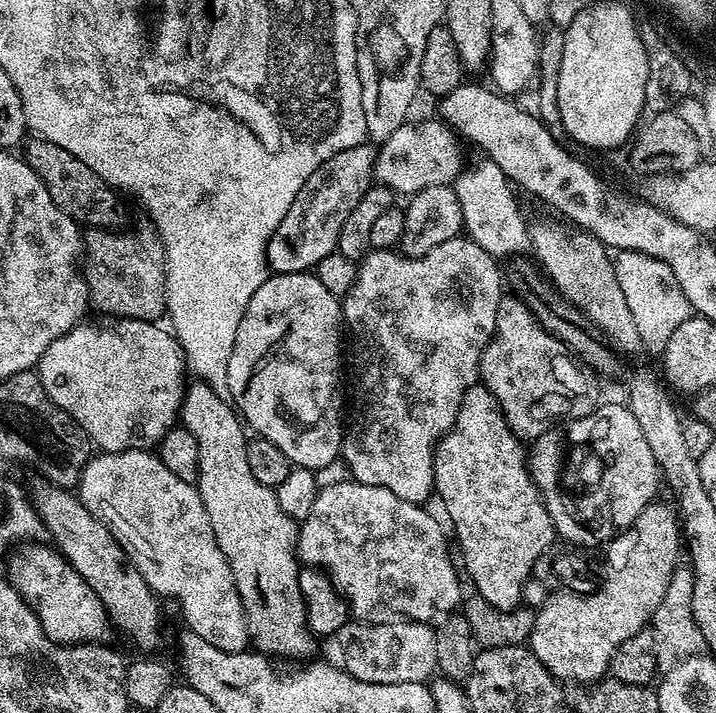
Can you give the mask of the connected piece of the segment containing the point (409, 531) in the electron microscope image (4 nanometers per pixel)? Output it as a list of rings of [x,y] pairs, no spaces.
[[[343,478],[317,491],[314,506],[305,520],[299,521],[300,537],[296,543],[299,559],[309,568],[323,568],[332,577],[349,613],[357,621],[373,618],[403,618],[436,622],[461,607],[460,576],[448,553],[449,537],[444,536],[424,506],[411,504],[382,486],[366,486]]]

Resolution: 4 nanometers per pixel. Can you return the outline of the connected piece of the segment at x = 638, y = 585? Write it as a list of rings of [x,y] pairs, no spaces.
[[[658,503],[648,504],[632,525],[607,542],[604,568],[608,573],[595,591],[588,595],[553,591],[535,613],[530,649],[557,681],[573,680],[573,685],[591,686],[605,679],[614,650],[626,638],[634,638],[634,634],[649,627],[662,594],[666,594],[672,571],[678,567],[676,551],[682,548],[677,509],[671,503]]]

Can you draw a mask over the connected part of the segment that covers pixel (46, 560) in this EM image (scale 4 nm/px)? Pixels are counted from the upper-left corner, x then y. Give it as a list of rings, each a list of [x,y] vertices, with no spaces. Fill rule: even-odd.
[[[24,542],[19,546],[21,548],[8,560],[6,579],[38,618],[46,635],[55,644],[95,644],[103,641],[108,628],[110,632],[110,621],[98,594],[86,586],[83,578],[55,547],[44,542]]]

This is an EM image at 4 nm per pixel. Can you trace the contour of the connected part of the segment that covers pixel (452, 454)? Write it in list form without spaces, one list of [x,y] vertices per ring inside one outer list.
[[[477,382],[474,386],[470,386],[470,390],[466,390],[466,394],[462,394],[462,402],[458,406],[458,414],[456,415],[456,421],[454,422],[452,428],[448,431],[448,433],[445,434],[444,437],[441,438],[441,440],[436,444],[435,448],[432,449],[432,453],[434,454],[434,492],[437,497],[440,497],[441,500],[446,504],[447,512],[450,513],[451,521],[453,522],[453,530],[454,530],[454,540],[456,543],[456,540],[458,543],[460,543],[460,552],[462,555],[464,555],[464,568],[463,571],[466,573],[468,571],[468,576],[470,579],[472,579],[472,584],[474,587],[475,595],[480,596],[484,599],[485,602],[488,603],[489,606],[492,608],[497,608],[500,612],[511,612],[519,607],[521,607],[522,604],[522,594],[523,594],[523,588],[524,584],[527,583],[527,581],[532,576],[532,567],[534,566],[534,562],[537,562],[538,558],[543,555],[544,553],[547,553],[549,549],[552,547],[552,539],[555,538],[555,536],[558,536],[558,529],[552,525],[552,519],[550,518],[550,514],[546,510],[546,506],[544,505],[544,499],[540,496],[540,492],[538,489],[536,489],[536,483],[532,481],[532,476],[528,472],[528,461],[526,459],[526,448],[523,444],[521,437],[517,436],[515,432],[513,432],[512,428],[509,427],[508,423],[506,422],[504,415],[502,414],[502,410],[498,406],[498,402],[494,398],[494,394],[490,394],[490,390],[487,388],[486,385],[484,385],[482,382]]]

